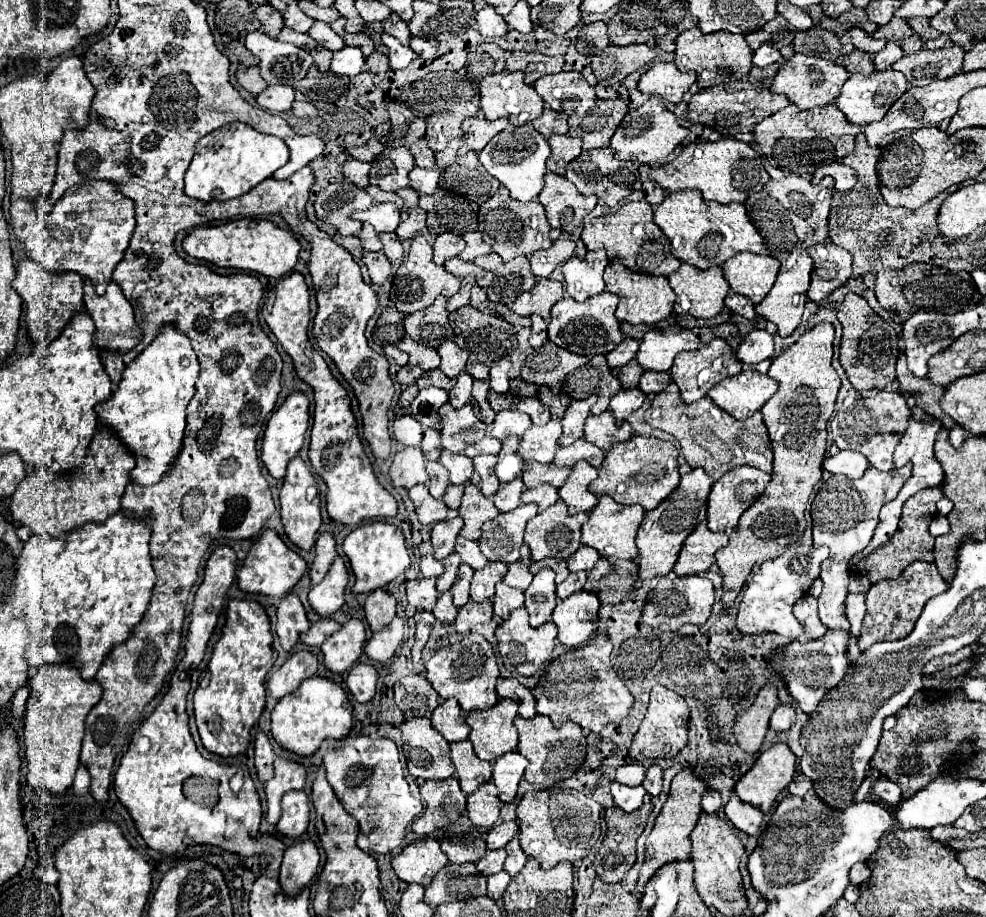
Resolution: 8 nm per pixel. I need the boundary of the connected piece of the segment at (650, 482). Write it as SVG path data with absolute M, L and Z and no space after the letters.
M634 435L632 439L614 445L606 453L602 467L598 469L598 479L590 483L590 489L596 495L610 495L622 505L638 503L650 511L676 489L678 481L678 449L674 443Z

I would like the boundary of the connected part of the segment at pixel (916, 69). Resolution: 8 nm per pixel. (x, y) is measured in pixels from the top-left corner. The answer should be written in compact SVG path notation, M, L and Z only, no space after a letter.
M958 45L944 49L922 49L912 55L904 55L892 65L892 69L902 71L910 87L924 87L932 79L948 79L962 71L964 49Z

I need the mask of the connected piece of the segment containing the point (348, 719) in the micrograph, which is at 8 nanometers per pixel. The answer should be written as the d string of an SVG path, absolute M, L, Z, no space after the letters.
M308 677L300 683L296 693L282 697L272 709L272 735L274 739L296 755L312 755L324 739L346 737L352 729L352 705L348 693L328 677Z

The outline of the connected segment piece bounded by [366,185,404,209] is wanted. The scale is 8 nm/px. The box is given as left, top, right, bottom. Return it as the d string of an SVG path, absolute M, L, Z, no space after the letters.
M368 185L368 195L376 201L376 203L386 203L386 201L392 201L392 203L396 203L400 209L404 207L404 199L402 197L398 197L396 193L388 193L388 191L382 191L378 185Z

